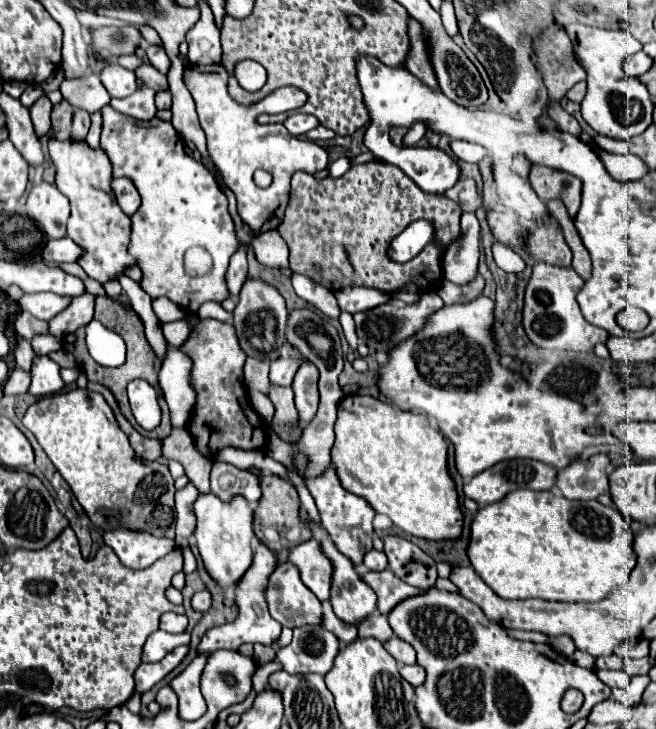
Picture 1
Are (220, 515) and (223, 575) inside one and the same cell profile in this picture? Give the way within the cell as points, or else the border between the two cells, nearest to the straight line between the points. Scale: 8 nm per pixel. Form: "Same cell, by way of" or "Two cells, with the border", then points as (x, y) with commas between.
Same cell, by way of (216, 564)

